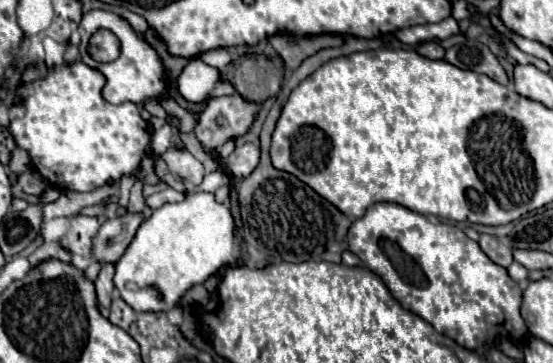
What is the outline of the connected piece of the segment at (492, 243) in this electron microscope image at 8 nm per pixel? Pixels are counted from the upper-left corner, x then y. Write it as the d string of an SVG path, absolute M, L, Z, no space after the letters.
M482 234L478 244L480 244L480 248L486 252L486 256L494 264L498 264L502 268L508 268L512 264L512 252L510 252L510 248L506 248L498 238L488 236L488 234Z

